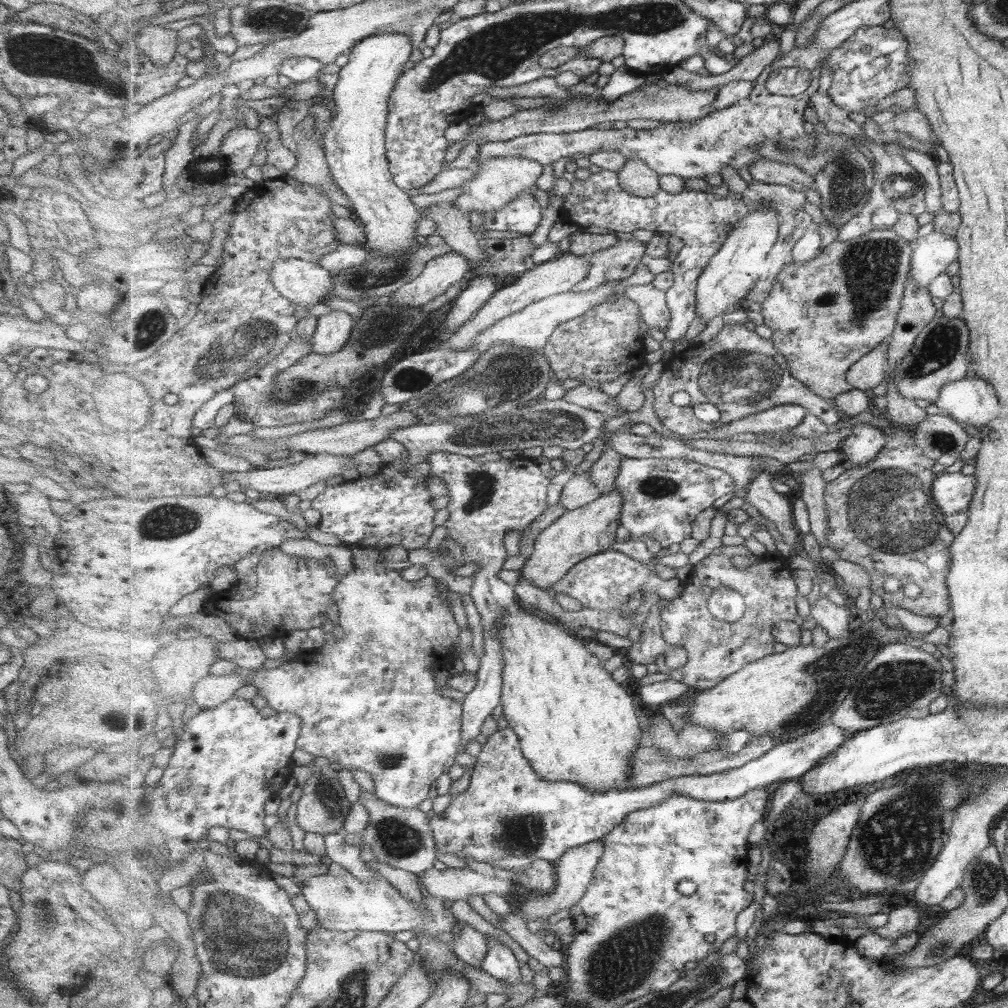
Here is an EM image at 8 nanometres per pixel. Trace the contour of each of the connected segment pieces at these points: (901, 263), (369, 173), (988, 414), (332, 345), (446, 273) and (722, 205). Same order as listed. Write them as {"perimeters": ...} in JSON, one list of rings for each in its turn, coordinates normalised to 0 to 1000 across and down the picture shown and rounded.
{"perimeters":[[[[867,226],[854,236],[826,239],[807,259],[791,261],[786,256],[771,273],[765,293],[754,302],[758,321],[767,326],[765,336],[773,349],[781,353],[785,369],[807,389],[827,396],[846,387],[840,377],[844,364],[887,331],[899,280],[903,277],[906,250],[907,241],[890,234],[886,227]]],[[[399,33],[374,34],[352,46],[347,62],[335,71],[336,82],[331,88],[332,114],[320,143],[327,175],[344,192],[352,214],[362,223],[365,239],[362,244],[376,255],[394,255],[408,249],[414,243],[412,233],[415,232],[416,219],[419,218],[419,210],[416,206],[412,207],[408,193],[391,180],[383,146],[387,98],[396,77],[401,73],[402,63],[408,60],[411,44],[407,38]]],[[[969,371],[936,383],[929,403],[951,420],[969,425],[987,417],[993,409],[987,384]]],[[[340,308],[328,309],[316,314],[313,331],[310,333],[311,349],[326,352],[340,347],[350,330],[352,320],[350,313]]],[[[448,248],[427,258],[414,278],[402,282],[387,295],[388,301],[416,306],[424,300],[430,300],[431,296],[441,292],[443,285],[449,284],[449,280],[466,274],[468,266],[466,257]]],[[[597,169],[584,178],[572,178],[567,181],[566,191],[559,198],[565,221],[574,223],[575,227],[588,224],[602,226],[604,229],[628,230],[628,228],[646,228],[646,230],[664,230],[678,238],[678,245],[672,251],[672,256],[666,260],[666,268],[670,272],[670,282],[662,289],[662,301],[667,309],[665,324],[660,328],[660,334],[667,339],[678,335],[686,320],[691,315],[692,278],[705,260],[708,252],[713,250],[729,221],[739,213],[763,205],[759,197],[748,194],[735,196],[729,190],[720,194],[712,194],[703,188],[691,189],[684,186],[674,192],[656,188],[650,194],[638,196],[622,190],[616,185],[613,172]]]]}

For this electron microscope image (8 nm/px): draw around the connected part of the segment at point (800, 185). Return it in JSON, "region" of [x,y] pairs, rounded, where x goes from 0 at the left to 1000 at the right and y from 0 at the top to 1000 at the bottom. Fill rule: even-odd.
{"region":[[[757,157],[751,159],[750,163],[742,167],[742,170],[748,179],[755,179],[759,183],[777,183],[793,189],[801,187],[809,188],[809,176],[798,171],[793,165]]]}

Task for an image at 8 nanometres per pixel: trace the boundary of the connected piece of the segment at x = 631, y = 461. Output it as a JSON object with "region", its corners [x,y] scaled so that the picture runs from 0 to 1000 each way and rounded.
{"region":[[[620,452],[611,476],[611,484],[620,493],[616,521],[624,527],[624,535],[640,538],[642,534],[654,539],[656,549],[670,545],[678,536],[687,534],[687,527],[695,508],[702,506],[713,496],[730,487],[731,480],[721,467],[699,460],[672,454],[624,454]]]}

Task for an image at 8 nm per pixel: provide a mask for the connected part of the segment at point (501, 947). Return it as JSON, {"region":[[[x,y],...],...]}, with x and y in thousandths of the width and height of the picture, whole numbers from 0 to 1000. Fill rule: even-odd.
{"region":[[[481,928],[483,947],[477,960],[498,974],[512,976],[516,973],[517,962],[515,962],[515,951],[506,938],[491,930]],[[489,931],[489,934],[484,934]]]}

